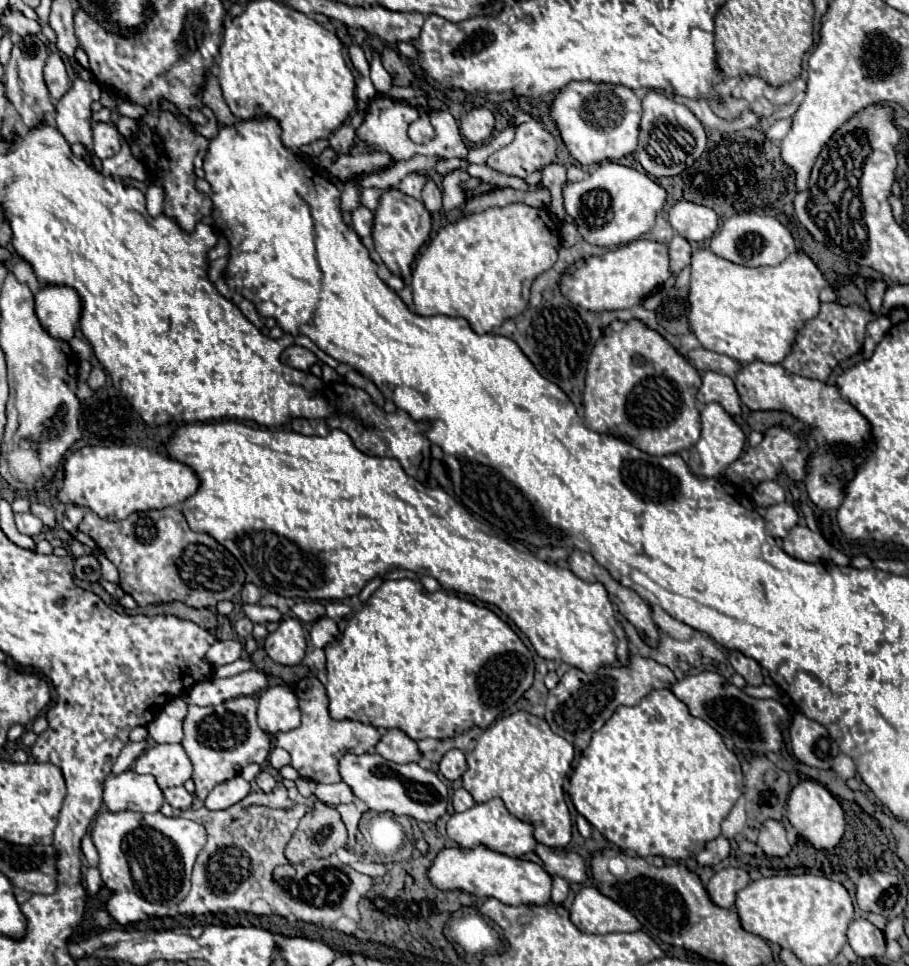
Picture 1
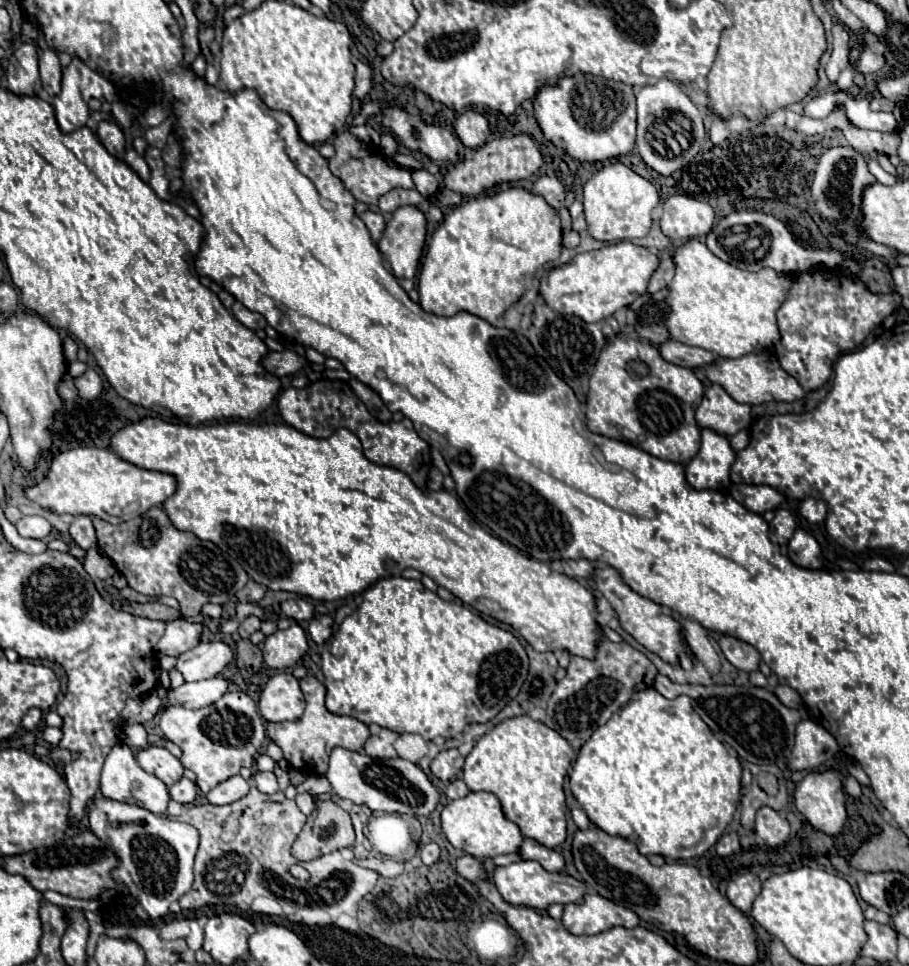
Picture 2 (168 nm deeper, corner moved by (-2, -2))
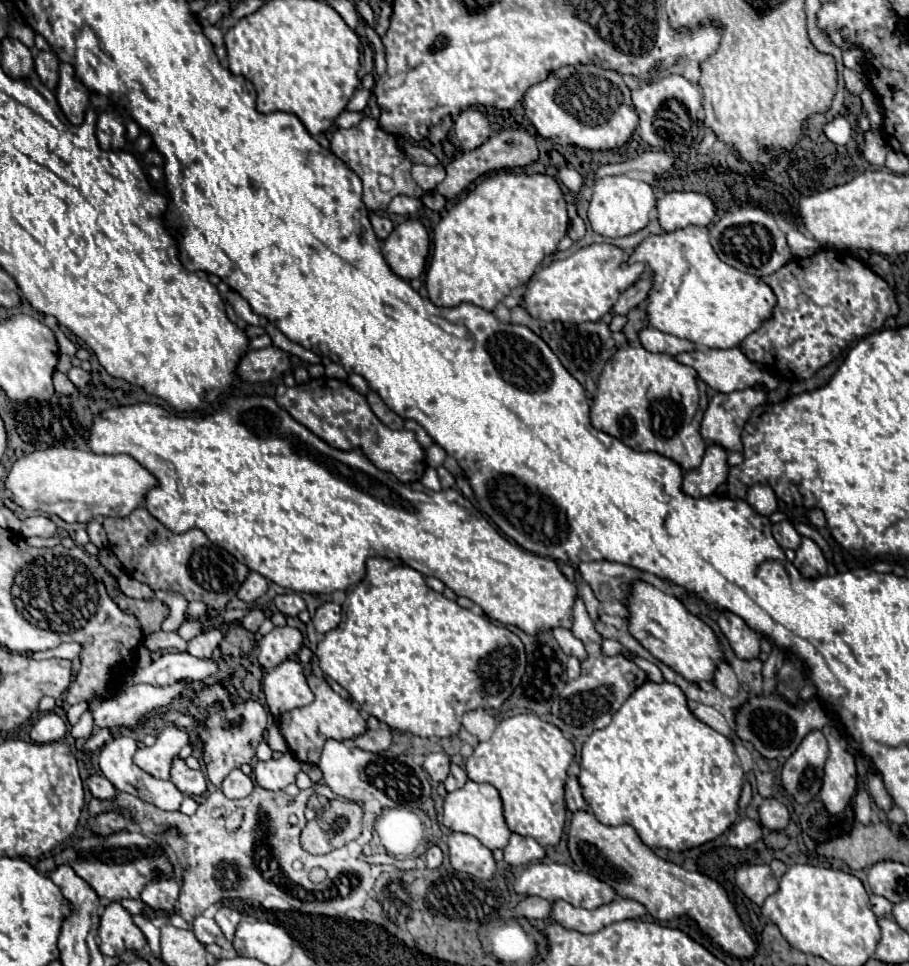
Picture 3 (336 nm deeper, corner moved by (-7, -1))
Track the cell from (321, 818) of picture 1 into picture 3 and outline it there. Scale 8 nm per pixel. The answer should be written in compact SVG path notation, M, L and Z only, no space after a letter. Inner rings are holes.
M334 799L328 809L302 829L302 847L312 853L328 853L336 847L358 839L362 833L362 807L354 801Z

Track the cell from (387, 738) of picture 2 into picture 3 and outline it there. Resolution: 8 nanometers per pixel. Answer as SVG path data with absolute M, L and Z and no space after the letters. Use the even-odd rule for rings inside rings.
M378 727L374 731L366 731L358 737L352 739L352 743L364 751L372 751L372 753L380 753L384 749L390 747L392 743L392 735L390 735L390 729L388 727Z

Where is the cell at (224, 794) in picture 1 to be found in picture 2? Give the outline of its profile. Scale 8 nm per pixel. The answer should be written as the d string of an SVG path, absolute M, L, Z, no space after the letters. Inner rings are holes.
M233 776L233 778L221 782L219 786L215 786L207 794L207 800L211 804L223 806L223 804L231 804L231 802L243 798L247 792L249 792L249 782L245 778L241 778L241 776Z

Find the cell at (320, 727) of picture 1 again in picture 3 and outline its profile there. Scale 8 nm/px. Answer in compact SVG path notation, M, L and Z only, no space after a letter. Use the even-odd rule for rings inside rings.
M308 675L308 685L314 693L314 701L306 707L286 711L280 717L280 729L288 747L300 761L318 763L318 753L322 751L322 741L326 741L326 737L332 737L336 741L348 741L356 735L362 735L366 731L366 719L350 701L342 699L324 679Z

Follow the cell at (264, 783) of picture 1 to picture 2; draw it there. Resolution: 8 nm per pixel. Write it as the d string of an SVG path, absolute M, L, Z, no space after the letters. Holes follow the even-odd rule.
M255 772L253 780L255 780L257 790L263 792L263 794L275 794L279 790L277 778L275 778L273 772Z

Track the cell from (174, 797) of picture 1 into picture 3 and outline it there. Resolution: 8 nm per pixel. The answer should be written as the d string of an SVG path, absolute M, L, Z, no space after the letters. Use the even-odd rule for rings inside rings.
M174 757L170 769L170 781L178 785L184 795L202 795L206 791L206 775L200 769L190 769L184 759Z

